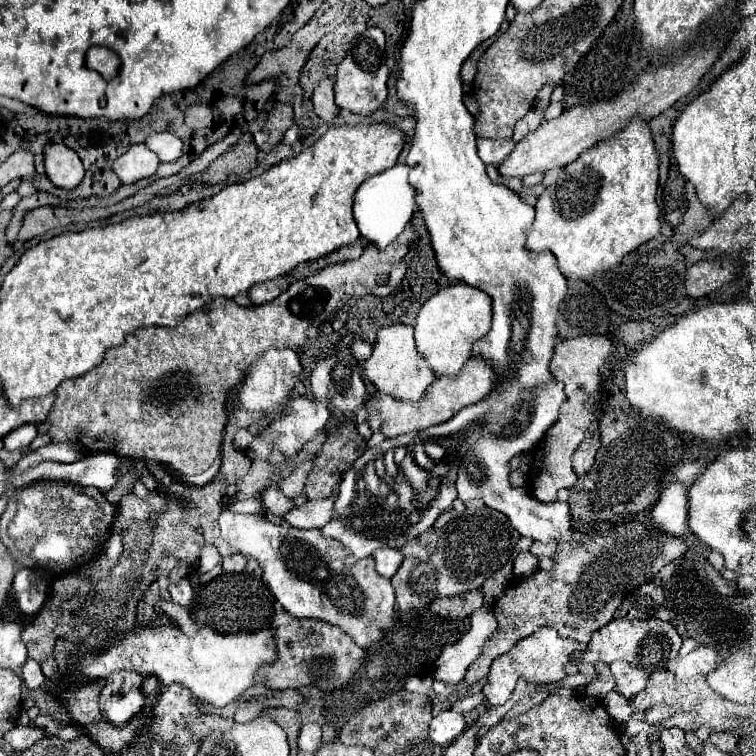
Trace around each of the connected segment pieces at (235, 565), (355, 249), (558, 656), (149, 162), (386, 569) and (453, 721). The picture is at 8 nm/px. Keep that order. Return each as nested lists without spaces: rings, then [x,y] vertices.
[[[233,554],[229,558],[223,558],[223,570],[225,572],[243,572],[245,564],[247,564],[245,554]]]
[[[359,240],[359,242],[353,244],[353,246],[343,246],[343,248],[339,248],[337,252],[331,254],[331,264],[333,264],[333,262],[345,262],[345,260],[355,260],[355,258],[359,258],[365,246],[367,246],[367,242],[365,242],[365,240]]]
[[[543,626],[543,628],[535,630],[531,636],[521,638],[509,652],[505,652],[493,660],[489,676],[487,676],[487,684],[483,688],[487,702],[493,706],[505,704],[505,700],[511,696],[519,678],[527,680],[529,684],[551,684],[551,682],[563,680],[567,676],[563,666],[569,660],[569,656],[573,654],[573,650],[585,650],[585,646],[581,642],[561,638],[555,632],[555,628],[549,628],[549,626]]]
[[[133,144],[123,156],[113,162],[113,170],[123,184],[133,184],[141,178],[153,176],[159,166],[159,156],[145,144]]]
[[[379,548],[373,552],[375,568],[383,578],[391,578],[403,562],[403,554],[397,548]]]
[[[445,710],[445,712],[437,714],[431,720],[431,724],[429,724],[429,738],[435,744],[439,744],[439,746],[447,746],[463,730],[465,730],[465,718],[463,718],[463,714],[455,712],[455,710]]]

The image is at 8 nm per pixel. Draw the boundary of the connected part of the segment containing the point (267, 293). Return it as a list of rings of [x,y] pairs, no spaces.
[[[271,282],[257,284],[249,292],[253,294],[251,296],[251,302],[253,304],[265,304],[265,302],[271,302],[273,298],[277,298],[277,288],[271,288]]]

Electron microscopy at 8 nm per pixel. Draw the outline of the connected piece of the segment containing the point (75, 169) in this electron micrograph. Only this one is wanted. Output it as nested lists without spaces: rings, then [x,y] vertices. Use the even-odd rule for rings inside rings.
[[[47,144],[45,148],[45,174],[59,188],[75,188],[83,180],[83,164],[75,150],[65,144]]]

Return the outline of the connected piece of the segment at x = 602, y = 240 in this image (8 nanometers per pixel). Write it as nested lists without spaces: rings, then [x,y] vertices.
[[[631,120],[631,124],[611,136],[611,140],[587,150],[575,162],[563,168],[559,180],[545,188],[535,204],[535,222],[527,234],[527,248],[531,252],[549,250],[555,254],[563,276],[573,280],[593,280],[595,276],[619,266],[623,256],[637,250],[641,244],[649,242],[661,232],[659,208],[655,202],[659,180],[657,152],[651,138],[649,124],[645,120]]]

